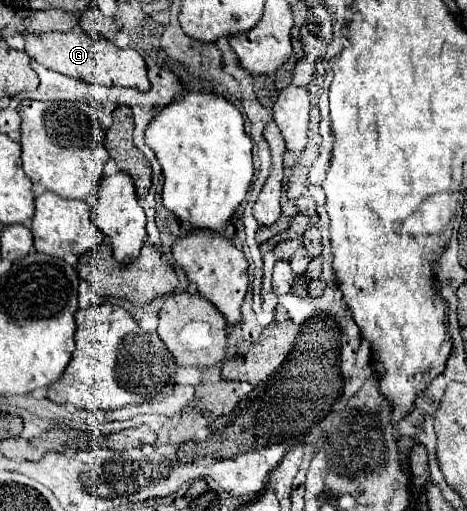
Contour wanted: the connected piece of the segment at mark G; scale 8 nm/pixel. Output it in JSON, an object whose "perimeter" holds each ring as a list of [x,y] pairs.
{"perimeter":[[[47,32],[47,34],[27,34],[25,52],[41,66],[55,70],[59,74],[71,76],[75,80],[95,82],[101,86],[127,86],[139,92],[149,92],[151,84],[147,78],[147,66],[143,56],[133,48],[117,48],[111,40],[93,38],[83,32]]]}

